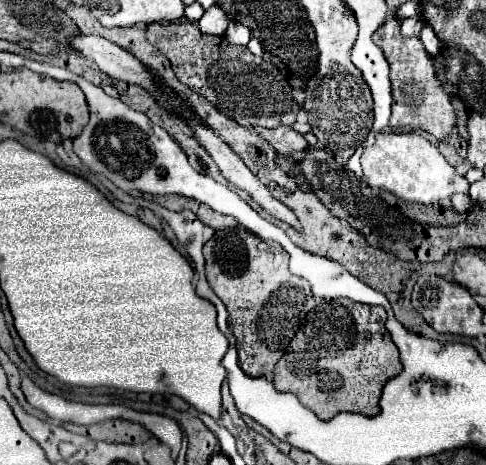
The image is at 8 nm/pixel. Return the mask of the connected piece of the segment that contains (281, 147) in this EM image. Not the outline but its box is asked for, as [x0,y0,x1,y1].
[261,126,309,156]

